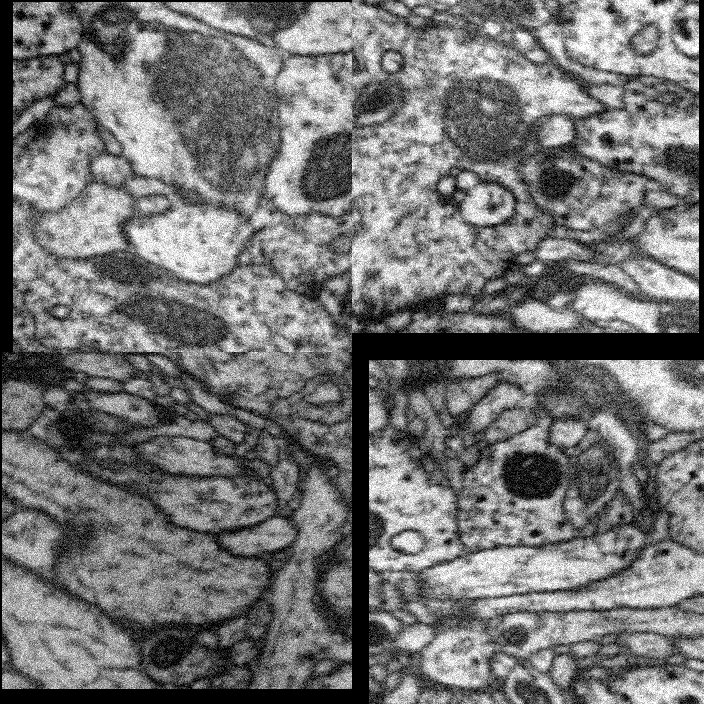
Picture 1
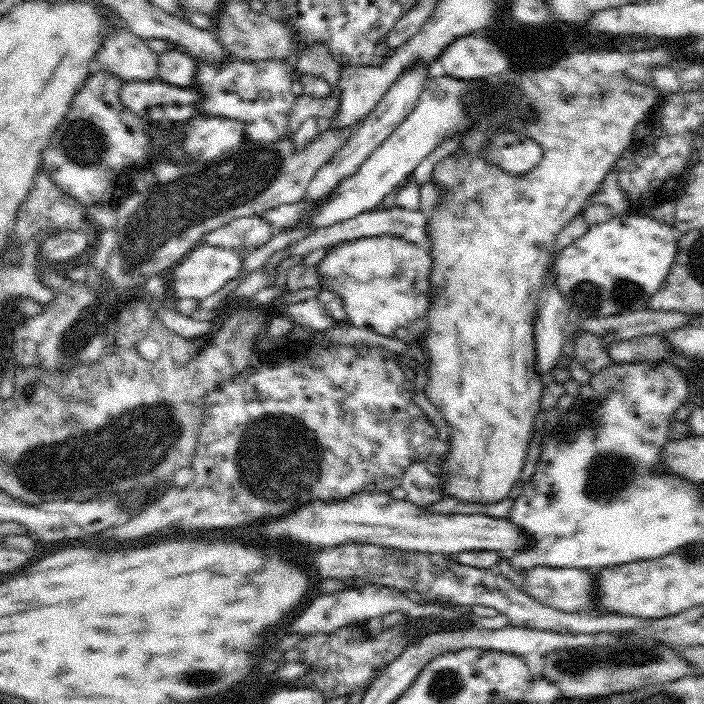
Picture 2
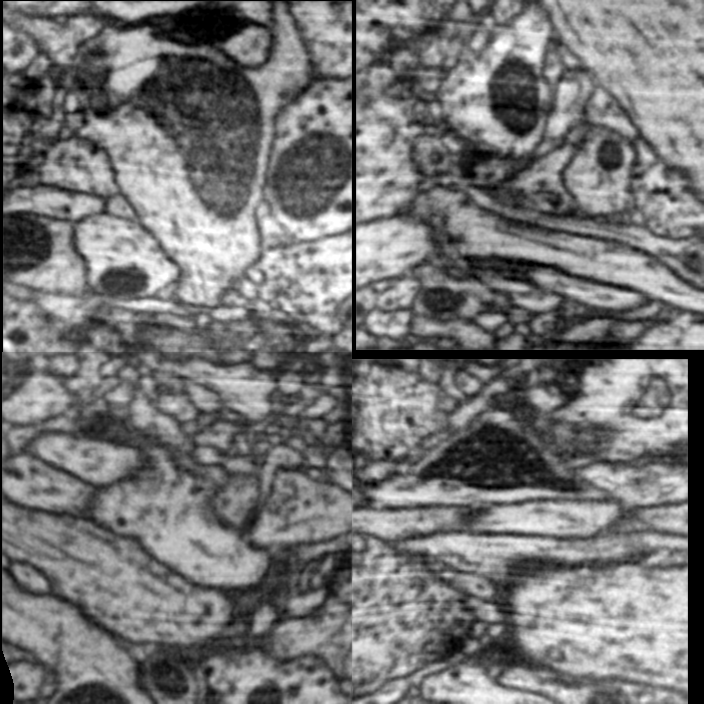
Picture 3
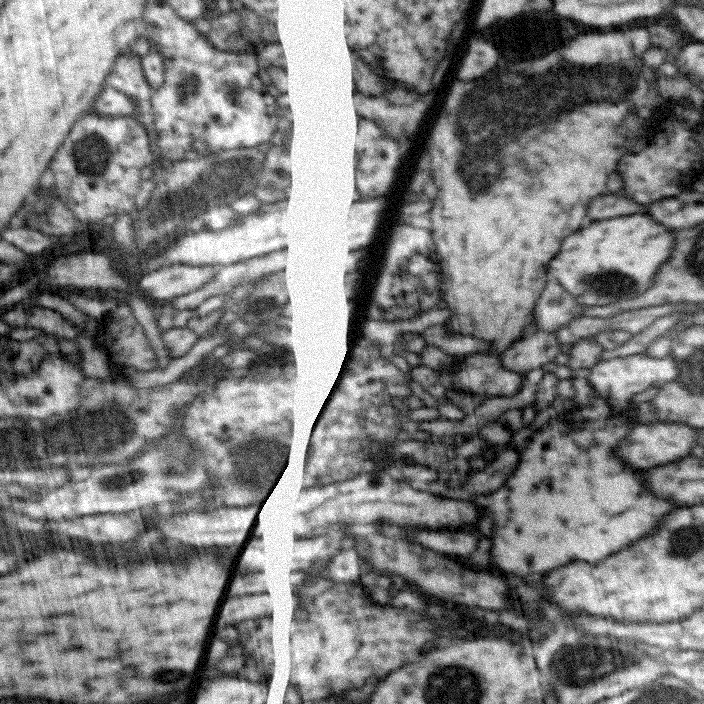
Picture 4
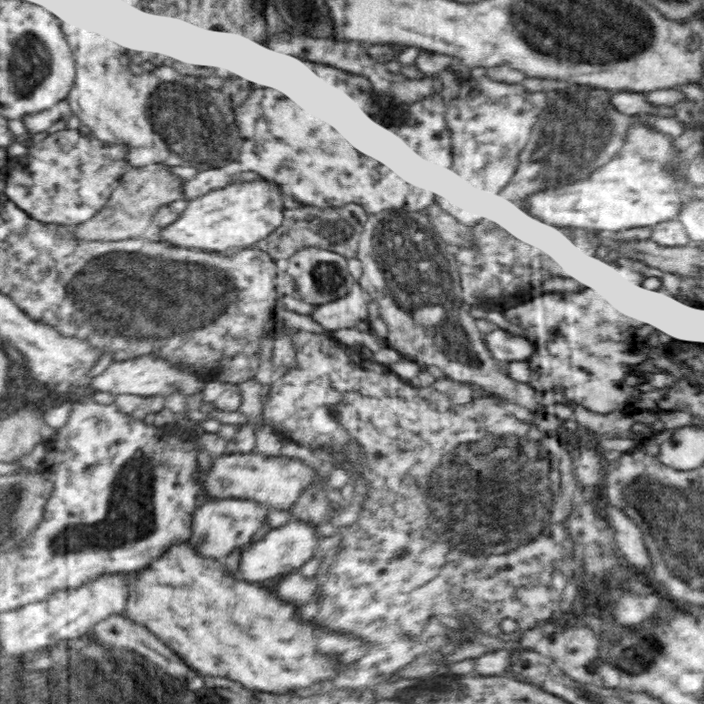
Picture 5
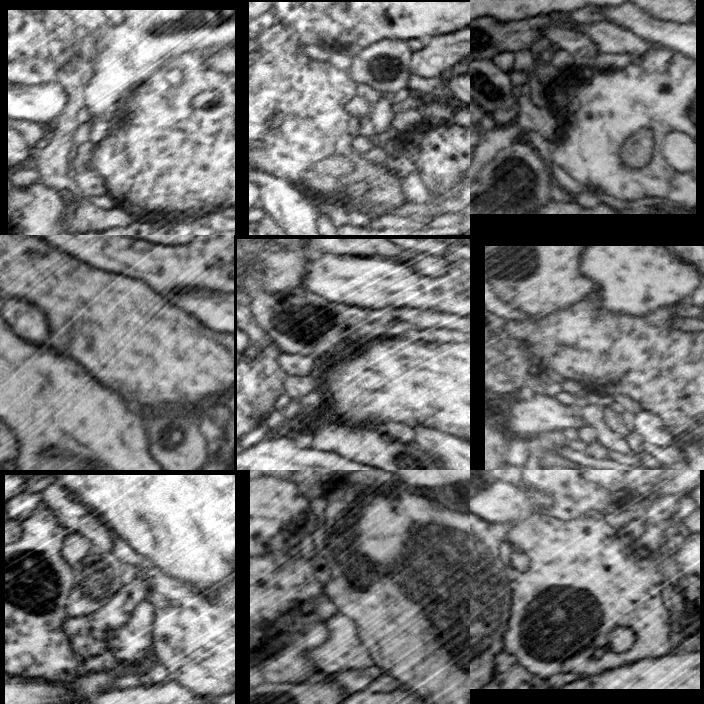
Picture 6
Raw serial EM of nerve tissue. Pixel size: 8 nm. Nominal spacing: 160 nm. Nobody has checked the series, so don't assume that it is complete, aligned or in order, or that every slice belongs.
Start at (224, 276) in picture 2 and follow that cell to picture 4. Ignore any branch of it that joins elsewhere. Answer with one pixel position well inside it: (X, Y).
(166, 283)

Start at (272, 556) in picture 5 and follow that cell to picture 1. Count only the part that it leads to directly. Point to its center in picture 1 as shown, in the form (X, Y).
(269, 536)

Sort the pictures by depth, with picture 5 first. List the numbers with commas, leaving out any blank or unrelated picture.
5, 1, 6, 3, 4, 2

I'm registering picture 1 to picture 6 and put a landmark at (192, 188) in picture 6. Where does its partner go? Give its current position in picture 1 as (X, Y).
(409, 279)

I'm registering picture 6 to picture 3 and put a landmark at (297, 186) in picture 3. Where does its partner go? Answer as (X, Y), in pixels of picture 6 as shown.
(547, 633)

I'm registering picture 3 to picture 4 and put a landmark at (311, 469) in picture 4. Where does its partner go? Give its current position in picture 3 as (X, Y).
(380, 475)

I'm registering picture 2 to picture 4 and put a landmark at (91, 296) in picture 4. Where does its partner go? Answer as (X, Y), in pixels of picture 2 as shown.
(95, 301)

